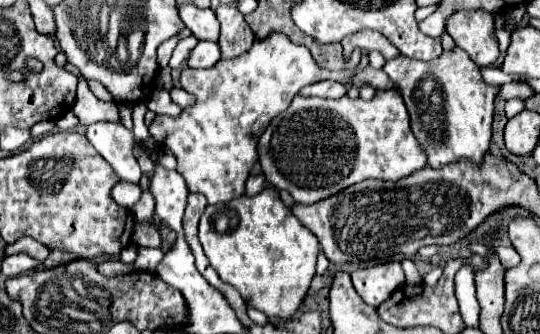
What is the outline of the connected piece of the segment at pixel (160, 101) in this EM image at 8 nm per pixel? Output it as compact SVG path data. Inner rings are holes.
M155 89L147 99L145 99L149 111L159 113L159 115L171 115L171 117L179 117L183 113L183 107L179 107L177 103L171 101L169 93L163 89Z

